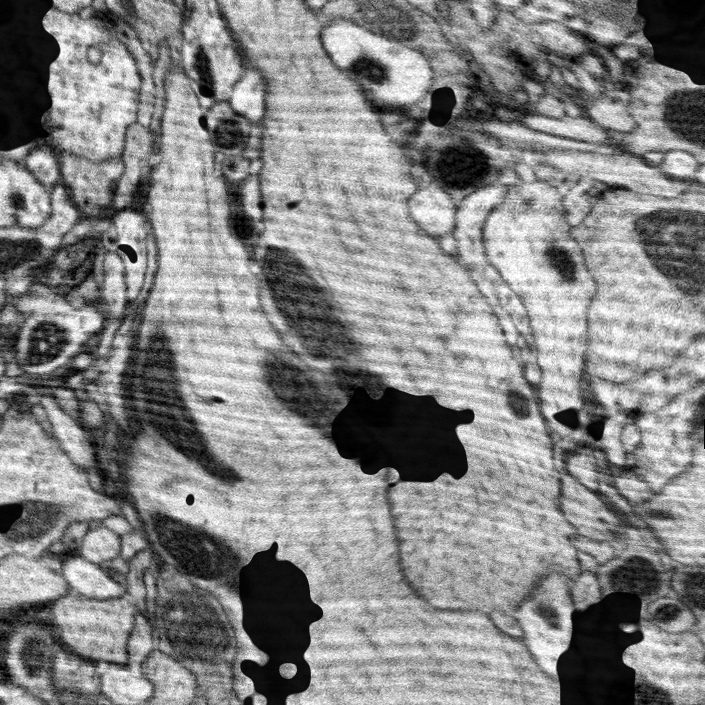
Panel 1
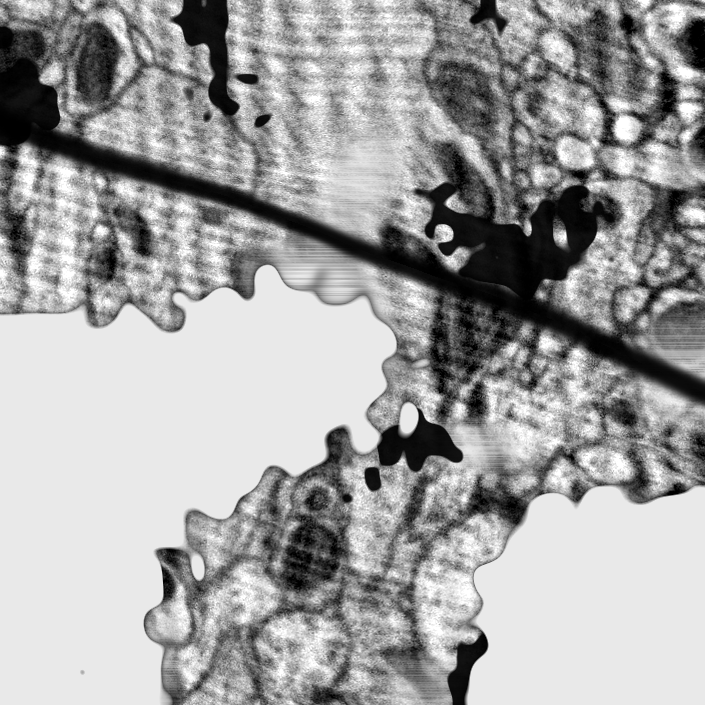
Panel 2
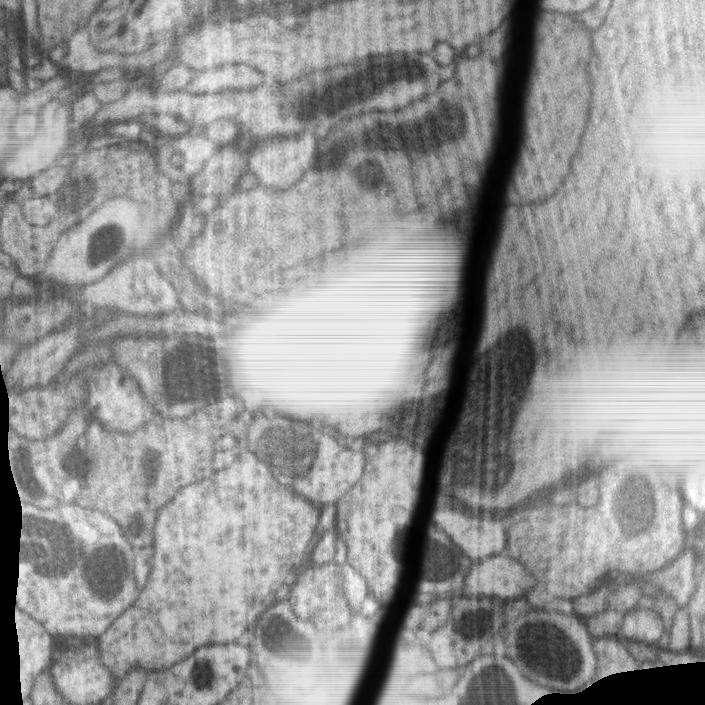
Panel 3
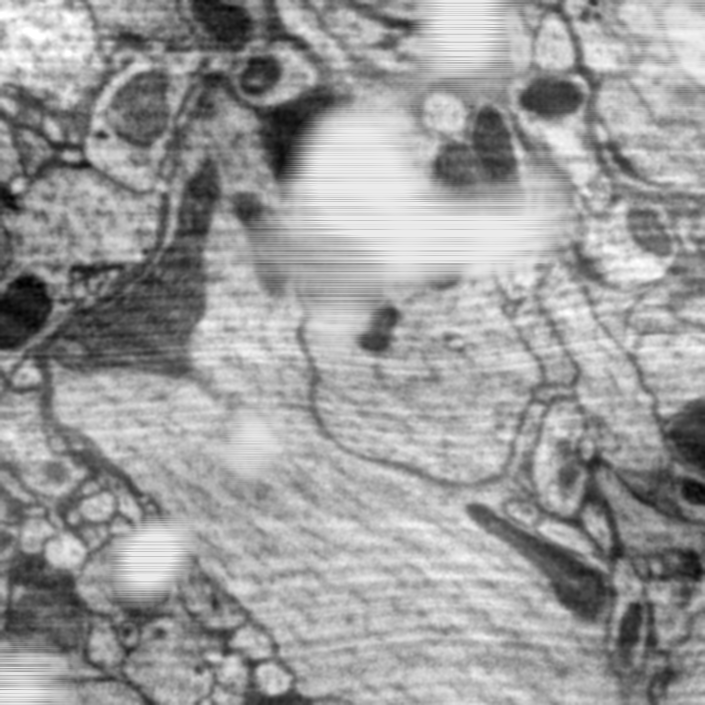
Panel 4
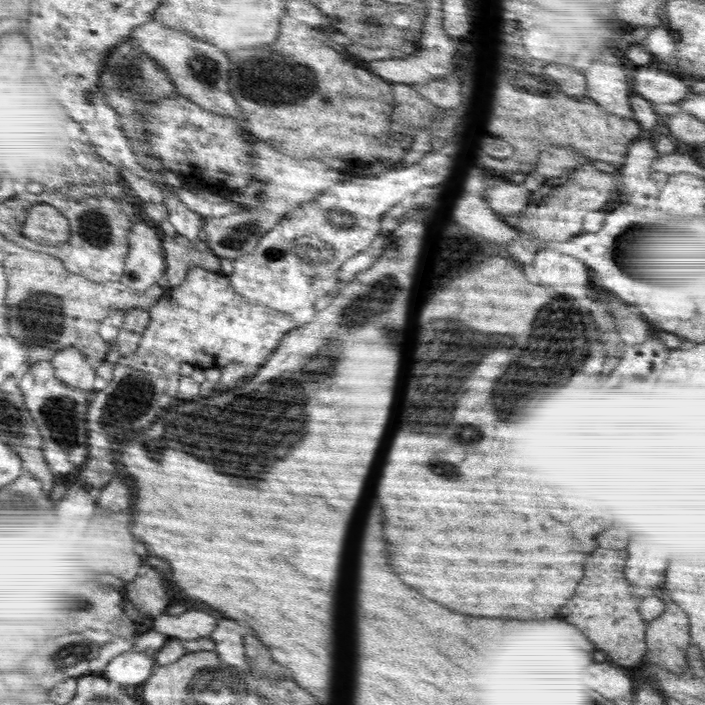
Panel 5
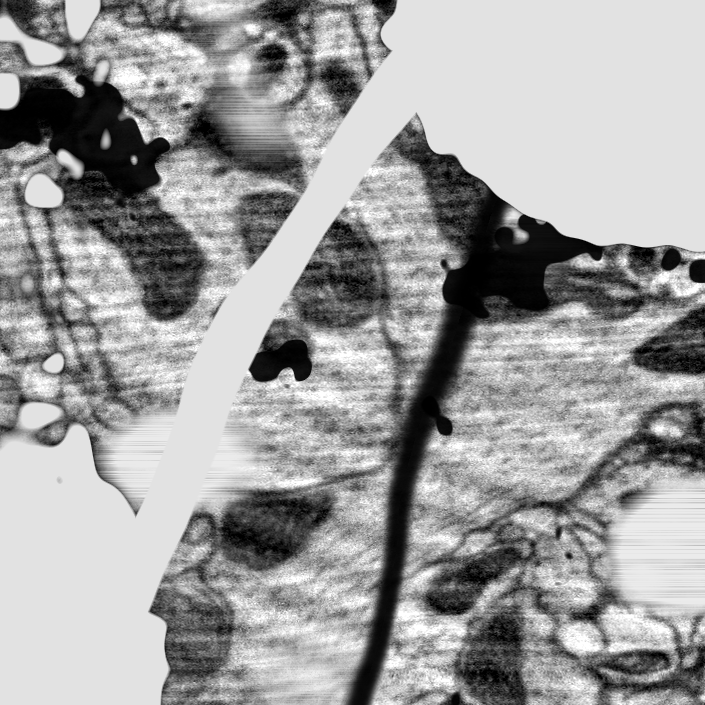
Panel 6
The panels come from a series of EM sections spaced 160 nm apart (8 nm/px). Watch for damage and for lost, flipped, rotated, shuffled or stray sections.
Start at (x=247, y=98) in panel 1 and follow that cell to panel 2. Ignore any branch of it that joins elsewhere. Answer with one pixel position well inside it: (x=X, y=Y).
(x=242, y=593)

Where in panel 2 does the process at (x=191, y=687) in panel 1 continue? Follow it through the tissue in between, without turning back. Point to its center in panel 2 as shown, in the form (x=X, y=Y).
(x=512, y=16)

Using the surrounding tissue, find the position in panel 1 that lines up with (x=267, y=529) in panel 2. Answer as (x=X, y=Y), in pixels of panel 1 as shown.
(x=272, y=135)

